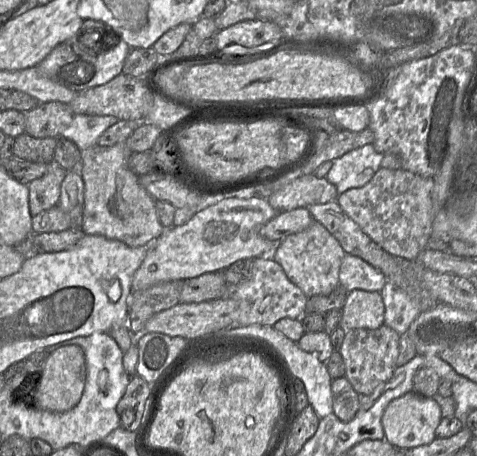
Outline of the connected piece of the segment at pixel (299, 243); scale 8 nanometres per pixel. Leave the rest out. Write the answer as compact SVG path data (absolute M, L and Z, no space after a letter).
M313 220L303 231L281 240L272 258L282 266L290 281L309 298L328 295L339 287L339 270L345 255L338 240L321 223Z

